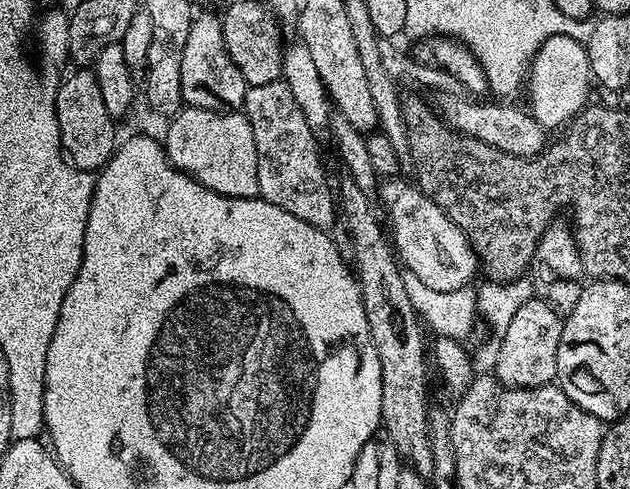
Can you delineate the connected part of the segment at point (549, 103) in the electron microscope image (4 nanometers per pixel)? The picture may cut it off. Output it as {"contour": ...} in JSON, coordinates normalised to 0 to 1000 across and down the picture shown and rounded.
{"contour":[[[892,70],[868,82],[841,125],[835,188],[837,180],[837,219],[865,266],[900,256],[903,245],[927,227],[935,211],[933,186],[943,180],[932,96],[919,80],[898,78]]]}

